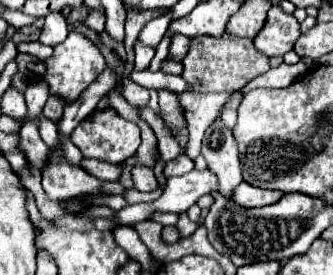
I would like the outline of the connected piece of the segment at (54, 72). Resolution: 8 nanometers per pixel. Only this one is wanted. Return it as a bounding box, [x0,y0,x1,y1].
[45,31,105,103]

